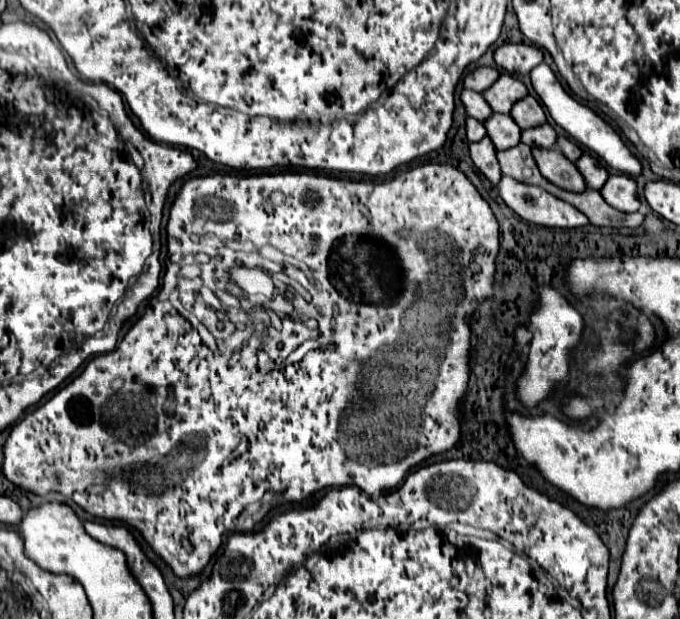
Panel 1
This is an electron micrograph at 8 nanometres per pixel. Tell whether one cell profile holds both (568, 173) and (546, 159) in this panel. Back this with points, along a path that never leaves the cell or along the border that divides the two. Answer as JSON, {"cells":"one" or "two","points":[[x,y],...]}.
{"cells":"one","points":[[560,160]]}

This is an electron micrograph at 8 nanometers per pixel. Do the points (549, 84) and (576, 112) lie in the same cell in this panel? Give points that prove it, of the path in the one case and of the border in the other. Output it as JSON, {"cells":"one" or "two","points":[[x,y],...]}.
{"cells":"one","points":[[560,100]]}

